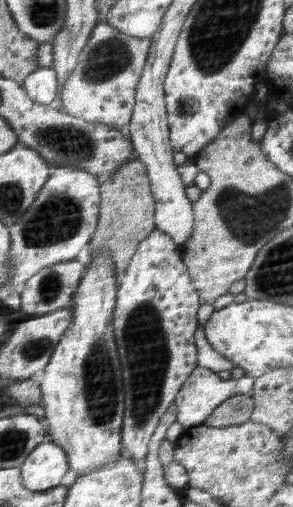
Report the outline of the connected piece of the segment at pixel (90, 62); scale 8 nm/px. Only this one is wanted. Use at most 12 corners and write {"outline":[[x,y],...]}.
{"outline":[[99,23],[58,108],[122,127],[152,41]]}

